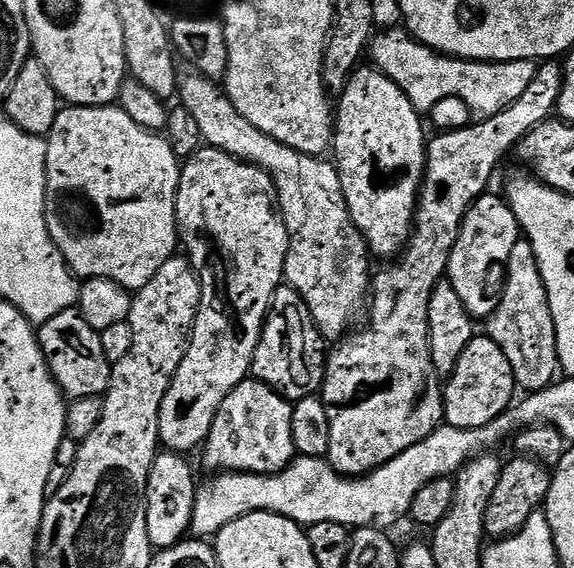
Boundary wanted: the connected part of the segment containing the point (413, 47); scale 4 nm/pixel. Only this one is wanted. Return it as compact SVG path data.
M390 29L379 35L382 36L374 43L373 66L384 72L404 92L408 101L412 101L412 105L419 113L429 113L432 105L436 105L436 101L444 101L444 97L458 97L460 101L464 101L464 105L470 107L475 116L491 119L496 113L508 109L508 105L512 105L512 101L517 101L524 94L524 89L528 89L528 85L532 85L539 68L539 64L534 61L472 63L467 59L452 59L447 55L435 53L430 47L423 46L402 29Z

